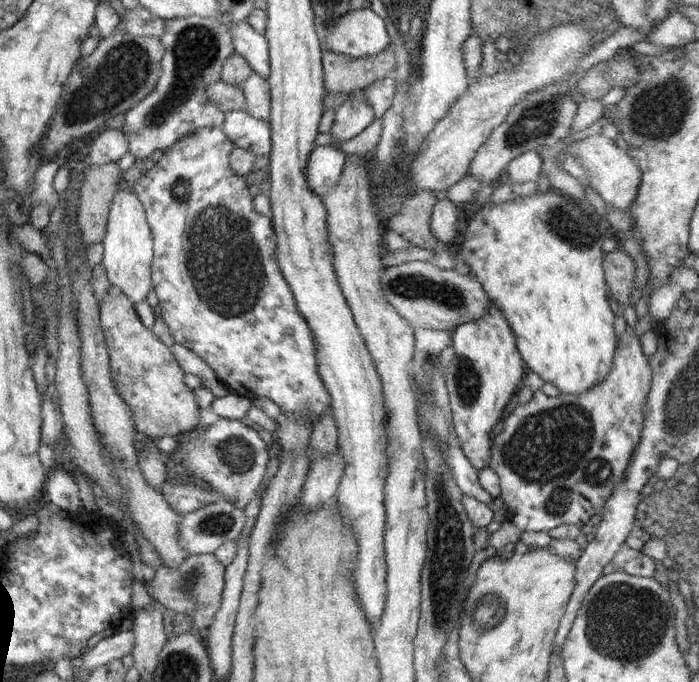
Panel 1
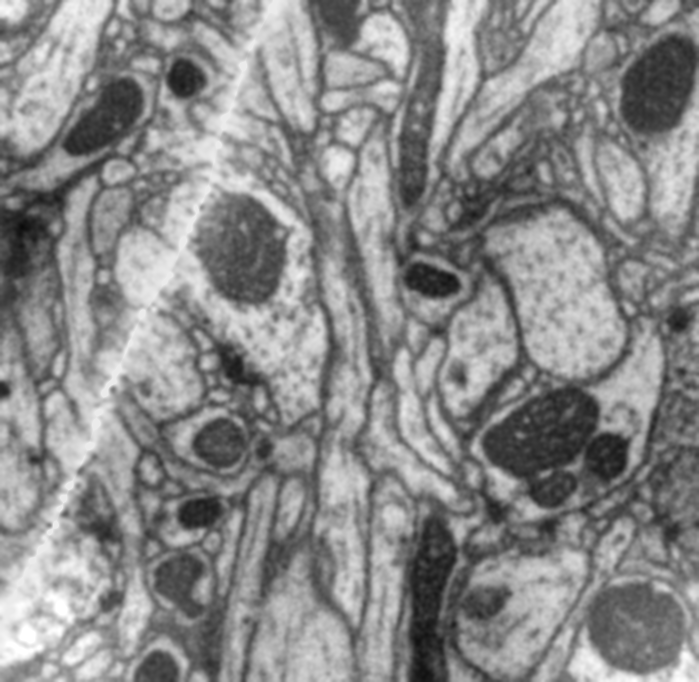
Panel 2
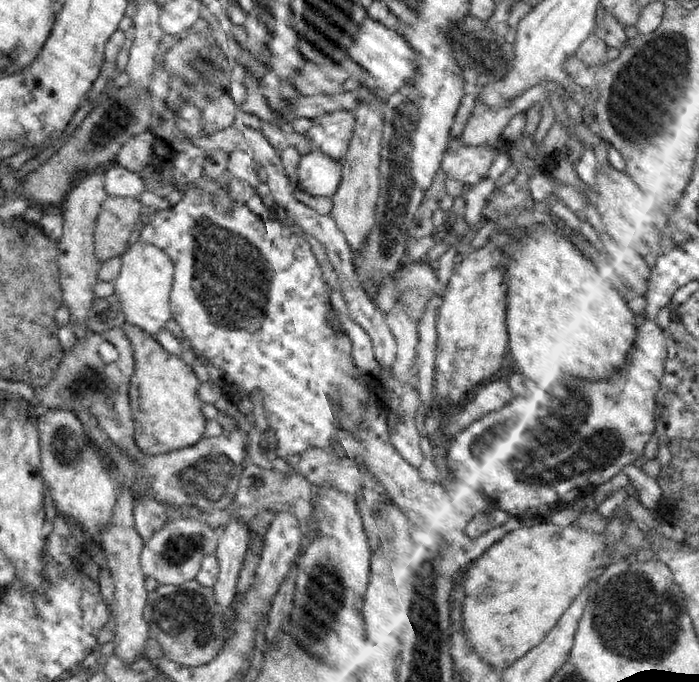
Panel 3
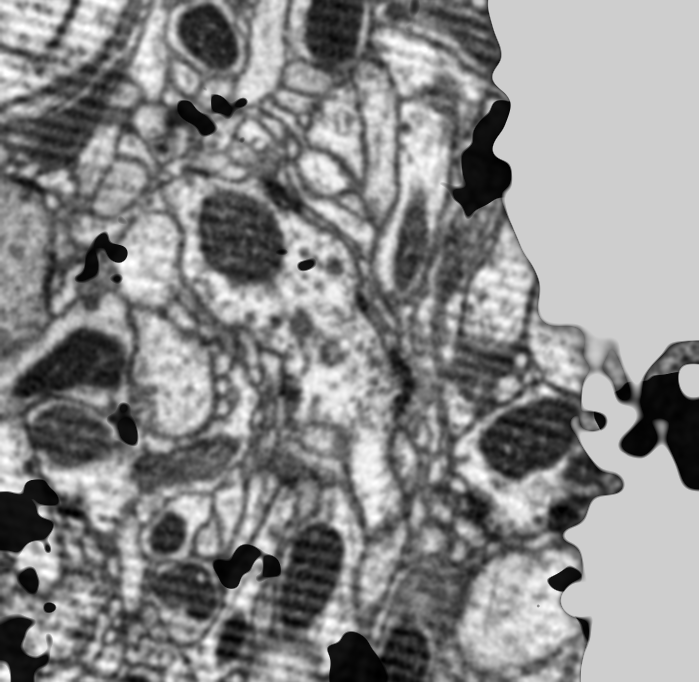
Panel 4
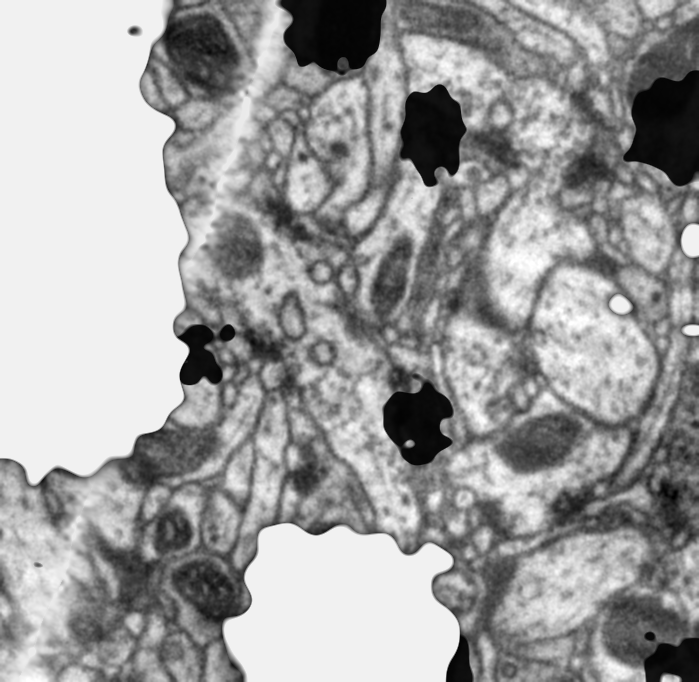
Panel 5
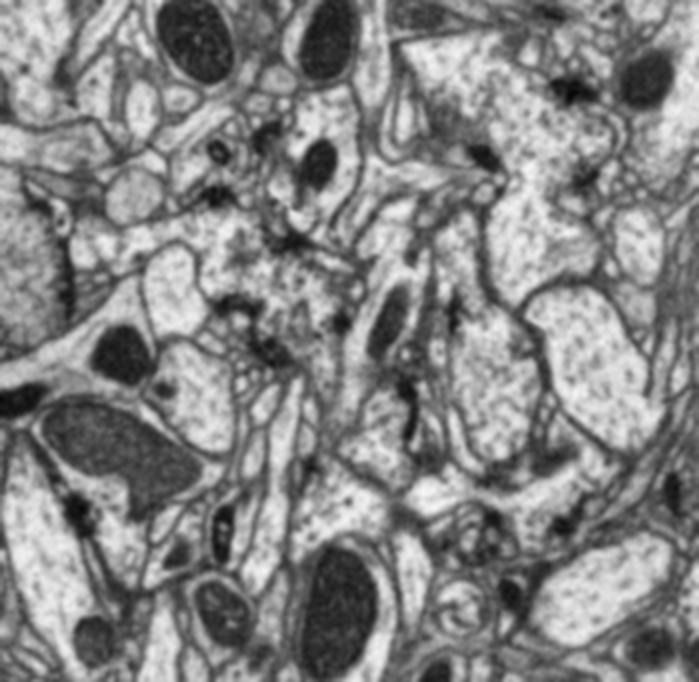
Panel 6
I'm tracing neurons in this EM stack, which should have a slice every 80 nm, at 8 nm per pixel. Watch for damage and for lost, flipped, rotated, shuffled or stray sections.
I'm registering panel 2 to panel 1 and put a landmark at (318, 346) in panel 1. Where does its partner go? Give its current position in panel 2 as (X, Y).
(321, 336)

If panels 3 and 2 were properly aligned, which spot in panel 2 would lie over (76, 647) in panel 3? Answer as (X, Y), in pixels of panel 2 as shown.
(82, 613)

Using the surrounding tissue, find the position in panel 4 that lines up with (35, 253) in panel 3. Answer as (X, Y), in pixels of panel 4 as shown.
(30, 221)

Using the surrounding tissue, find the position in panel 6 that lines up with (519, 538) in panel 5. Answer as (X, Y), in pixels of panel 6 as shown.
(527, 554)

